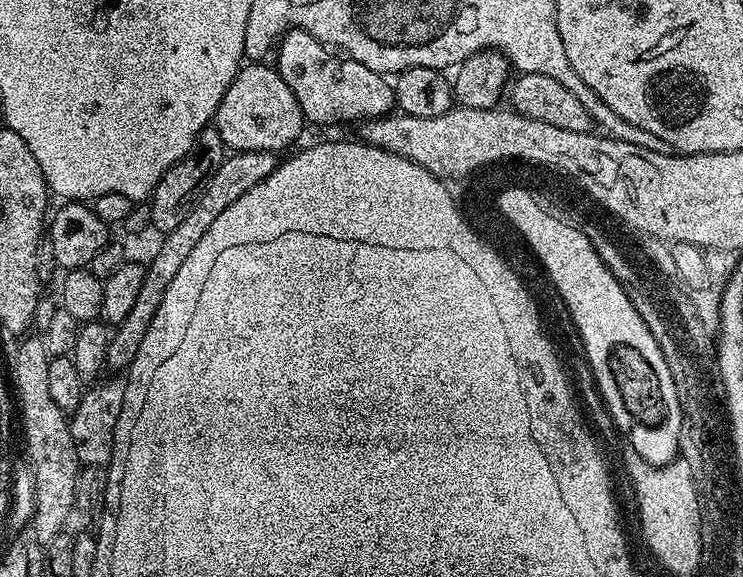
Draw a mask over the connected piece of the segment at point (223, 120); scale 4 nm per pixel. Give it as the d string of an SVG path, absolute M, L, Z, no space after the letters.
M248 62L230 82L230 90L222 94L222 102L214 117L214 127L222 134L225 149L232 152L275 152L291 149L306 129L306 121L298 106L298 98L286 86L275 67L264 62Z

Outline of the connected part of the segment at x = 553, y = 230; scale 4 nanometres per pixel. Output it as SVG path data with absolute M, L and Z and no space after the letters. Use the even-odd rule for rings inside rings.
M505 187L500 194L504 197L504 212L508 212L508 216L512 216L512 224L516 224L516 228L520 228L524 236L528 236L532 248L536 248L536 252L544 256L544 264L548 264L548 272L556 276L556 284L560 284L560 292L564 292L564 300L572 304L572 316L576 316L576 324L580 324L580 332L584 332L584 340L588 340L592 364L598 366L596 376L599 376L604 396L609 396L608 404L616 411L617 419L621 419L625 429L632 432L638 454L650 464L668 465L680 450L686 413L681 408L674 378L671 377L663 350L647 328L646 322L639 316L638 308L631 304L613 269L596 253L592 237L577 228L575 223L561 218L555 211L547 207L544 209L524 188Z

